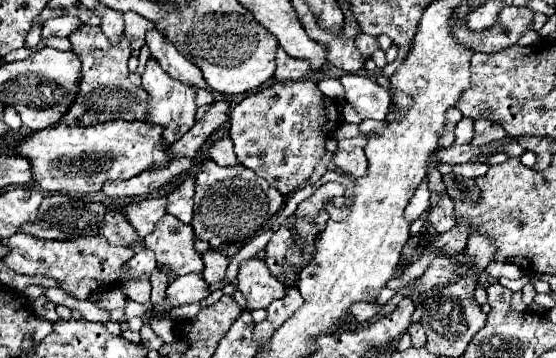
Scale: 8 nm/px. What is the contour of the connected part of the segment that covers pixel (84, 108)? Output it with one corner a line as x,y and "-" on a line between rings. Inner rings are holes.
81,26
81,30
69,36
73,44
73,52
83,62
81,90
75,98
75,104
61,118
63,124
69,126
89,126
107,120
143,120
147,112
147,94
143,88
137,88
127,80
127,60
131,56
130,42
121,38
117,46
111,46
107,38
97,32
93,26

